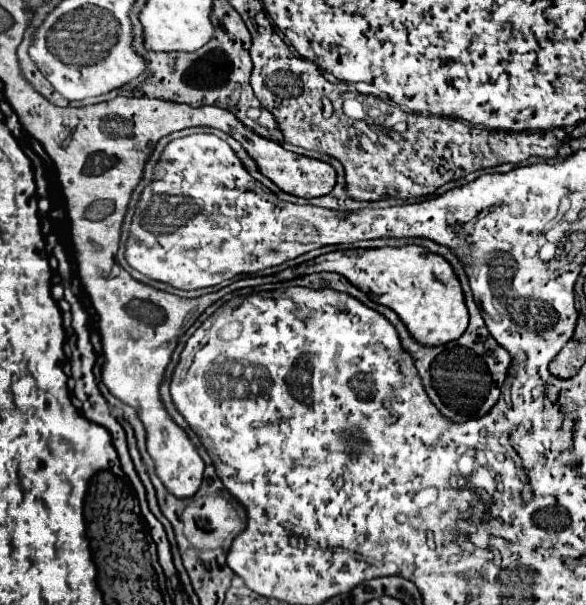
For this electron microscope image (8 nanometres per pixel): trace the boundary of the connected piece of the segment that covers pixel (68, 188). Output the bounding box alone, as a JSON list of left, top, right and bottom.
[18,75,336,497]

